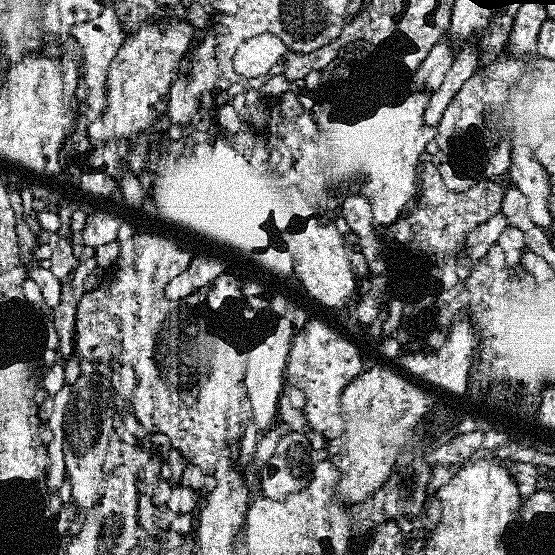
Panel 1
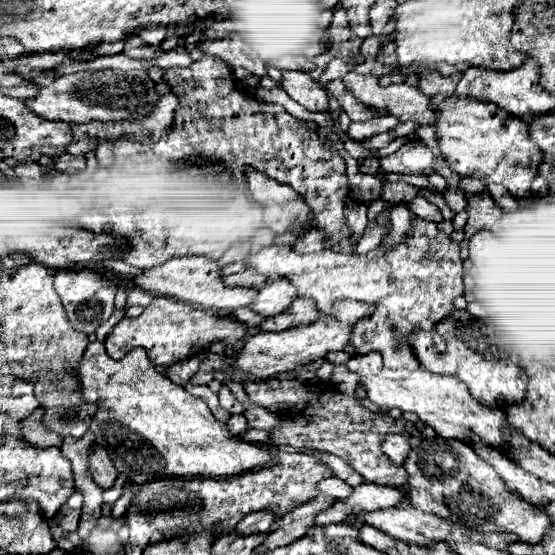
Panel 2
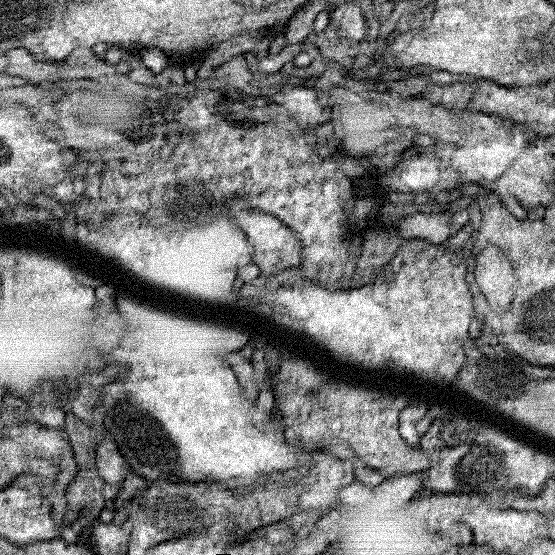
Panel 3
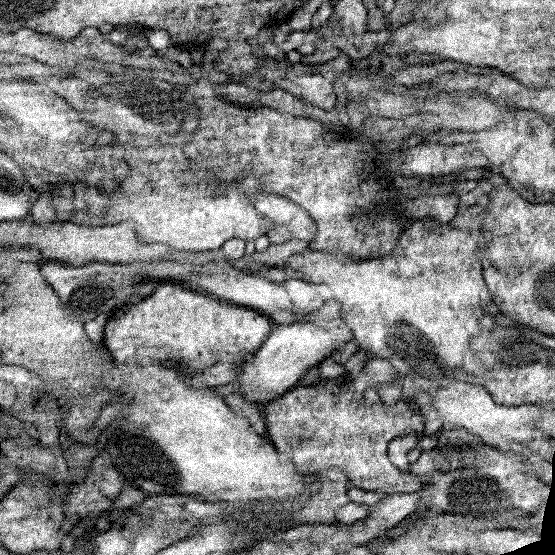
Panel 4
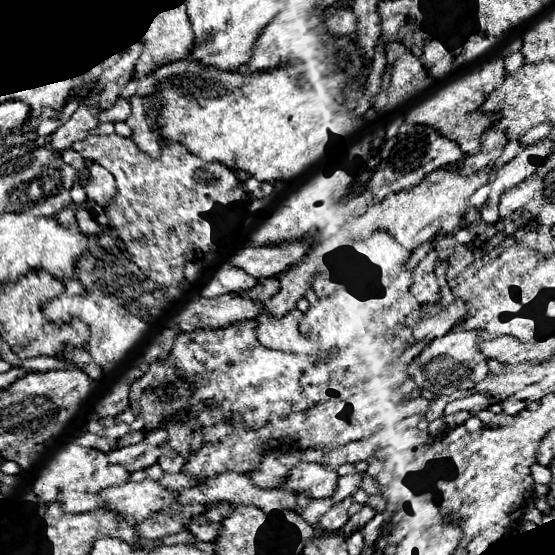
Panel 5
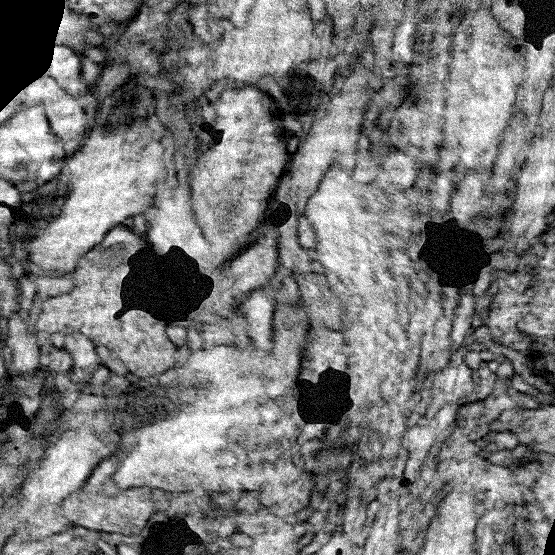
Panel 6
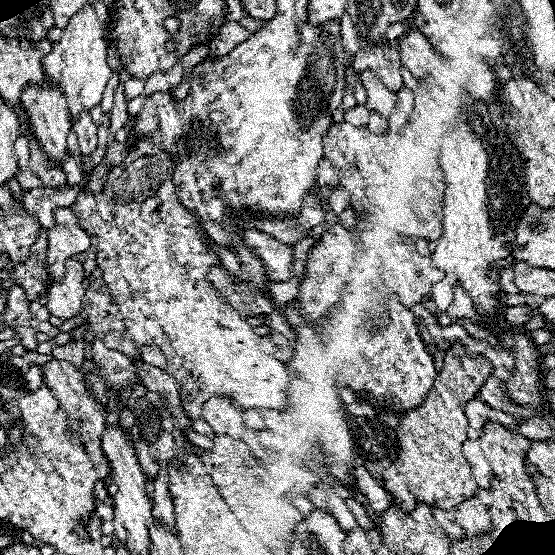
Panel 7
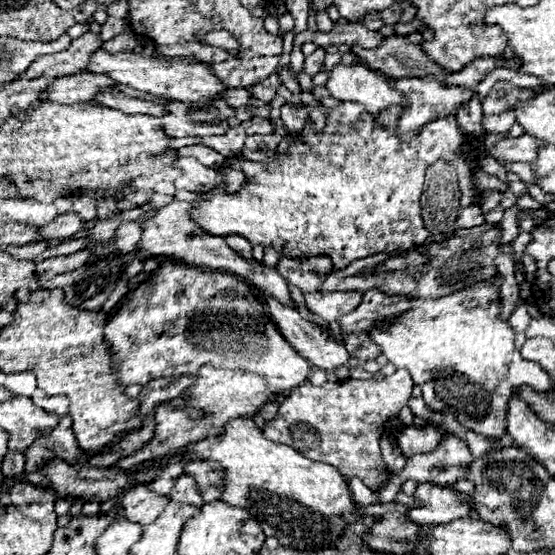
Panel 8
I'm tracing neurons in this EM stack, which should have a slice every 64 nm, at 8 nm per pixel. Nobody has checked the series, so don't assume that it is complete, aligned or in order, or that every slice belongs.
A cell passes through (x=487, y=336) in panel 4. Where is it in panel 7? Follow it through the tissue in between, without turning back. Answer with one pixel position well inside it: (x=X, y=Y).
(x=258, y=1)

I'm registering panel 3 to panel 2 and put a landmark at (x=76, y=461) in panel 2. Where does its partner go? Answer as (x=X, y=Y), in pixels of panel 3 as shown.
(x=78, y=443)

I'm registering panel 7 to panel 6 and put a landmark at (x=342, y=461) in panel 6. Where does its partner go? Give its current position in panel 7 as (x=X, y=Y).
(x=127, y=184)

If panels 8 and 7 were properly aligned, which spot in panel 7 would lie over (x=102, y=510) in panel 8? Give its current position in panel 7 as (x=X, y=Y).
(x=536, y=329)

